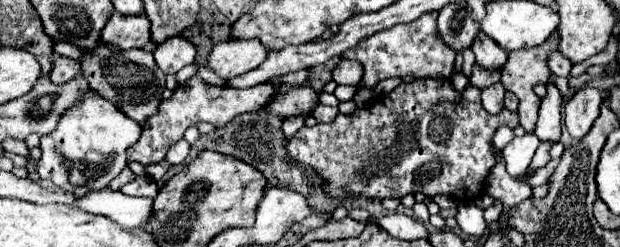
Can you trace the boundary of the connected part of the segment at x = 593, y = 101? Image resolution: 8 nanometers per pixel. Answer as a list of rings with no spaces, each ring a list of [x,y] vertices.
[[[584,87],[572,95],[566,103],[566,129],[572,137],[582,139],[594,121],[598,119],[602,105],[602,91],[594,87]]]

